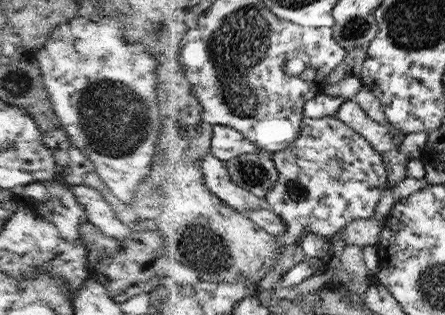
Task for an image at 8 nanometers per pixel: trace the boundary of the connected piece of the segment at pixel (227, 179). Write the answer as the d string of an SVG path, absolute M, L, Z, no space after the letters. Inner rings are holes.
M212 153L203 161L204 172L207 173L207 185L210 190L225 200L233 209L248 216L251 211L261 208L270 208L267 199L247 191L238 186L233 177L227 162L215 157Z

